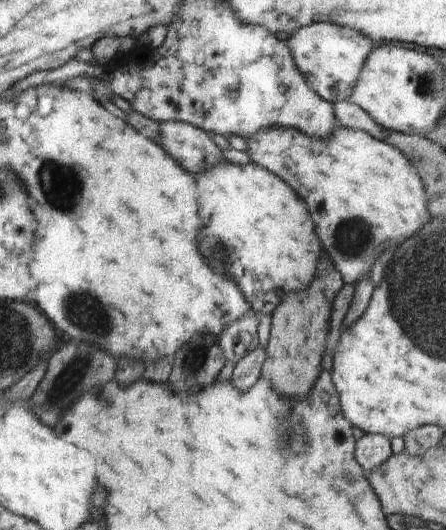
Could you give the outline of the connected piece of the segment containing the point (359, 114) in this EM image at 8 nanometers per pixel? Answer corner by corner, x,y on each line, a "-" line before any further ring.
339,100
332,103
335,119
339,125
346,128
361,130
371,134
371,137
379,140
386,138
385,130
373,121
373,118
363,111
356,103
347,100

